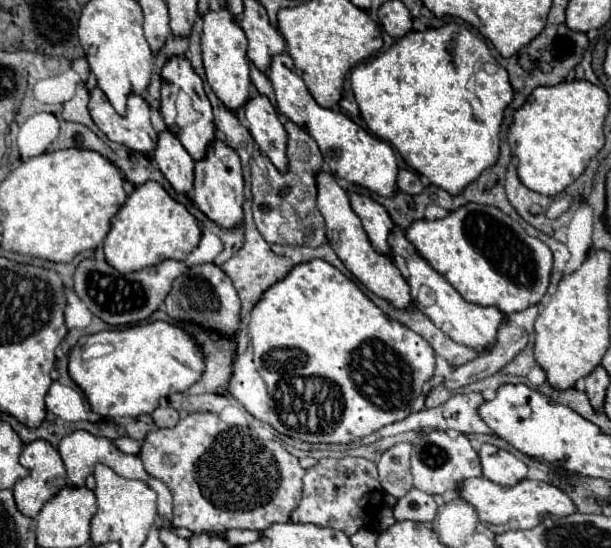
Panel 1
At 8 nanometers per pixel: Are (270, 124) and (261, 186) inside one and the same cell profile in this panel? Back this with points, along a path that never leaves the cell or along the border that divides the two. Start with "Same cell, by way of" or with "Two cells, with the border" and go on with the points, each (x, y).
Two cells, with the border (258, 152), (266, 155), (280, 173), (284, 174), (289, 171), (289, 159), (287, 156), (288, 134), (284, 127), (284, 121)

